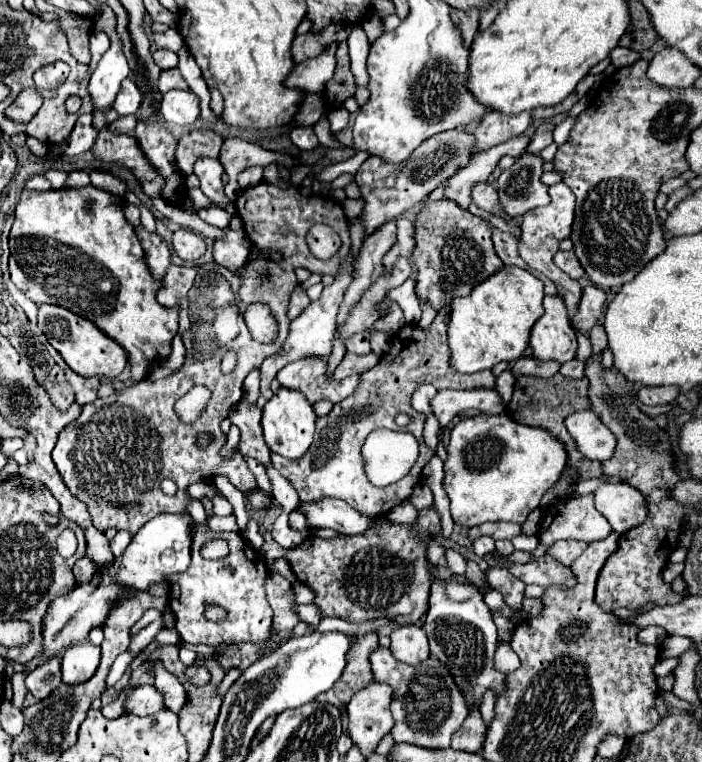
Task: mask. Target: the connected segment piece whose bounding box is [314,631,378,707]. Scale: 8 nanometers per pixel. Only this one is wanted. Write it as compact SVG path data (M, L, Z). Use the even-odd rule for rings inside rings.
M366 633L366 635L354 635L350 651L346 653L346 669L338 683L322 695L318 695L314 701L318 703L332 703L336 707L342 707L350 703L350 697L358 693L362 687L372 683L372 671L370 671L370 661L368 655L370 651L378 647L378 635Z

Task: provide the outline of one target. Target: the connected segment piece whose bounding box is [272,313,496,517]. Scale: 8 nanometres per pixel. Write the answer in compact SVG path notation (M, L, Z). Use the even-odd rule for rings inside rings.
M444 313L436 315L430 331L424 331L418 325L404 325L398 331L398 335L392 339L392 347L386 355L382 355L380 363L362 375L362 383L358 391L354 391L352 397L346 397L344 401L336 403L330 415L316 421L314 443L302 459L290 461L280 455L272 455L272 465L294 485L300 499L316 501L320 497L338 497L366 517L384 517L392 507L400 505L406 497L410 497L414 485L422 475L422 467L434 455L434 451L428 449L422 437L426 417L420 417L410 405L410 397L416 391L416 387L424 383L432 383L436 389L474 389L474 387L492 389L496 381L492 371L460 375L454 369L450 369L448 365L450 349L446 343L446 329L448 329L448 319ZM398 413L406 413L414 417L412 423L408 423L404 429L416 435L420 443L420 459L414 463L414 467L404 479L400 479L390 487L378 489L370 485L370 481L366 479L360 447L366 435L378 427L398 429L394 423L394 417Z

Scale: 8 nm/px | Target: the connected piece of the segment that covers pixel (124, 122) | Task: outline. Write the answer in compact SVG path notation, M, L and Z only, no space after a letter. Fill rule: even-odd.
M136 115L123 116L110 126L112 132L118 131L118 133L134 133L134 125L138 125L138 117Z

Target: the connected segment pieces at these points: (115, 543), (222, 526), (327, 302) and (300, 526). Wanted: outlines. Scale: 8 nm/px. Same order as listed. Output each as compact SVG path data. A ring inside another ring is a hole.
M120 530L110 541L110 546L115 557L119 557L125 551L131 541L131 534L128 531Z
M212 507L208 509L208 515L210 515L210 519L208 519L208 527L210 527L212 531L238 531L238 525L236 525L234 515L218 517L218 515L212 511Z
M352 255L350 259L344 261L342 265L342 275L338 275L338 279L334 279L334 283L330 287L326 287L322 291L322 297L318 303L310 303L308 309L290 323L290 335L282 347L282 351L278 355L272 355L270 359L266 359L262 363L262 377L260 377L260 393L270 399L272 397L272 389L270 389L270 383L274 381L276 373L286 367L288 363L294 363L294 361L300 361L300 359L306 359L306 357L328 357L330 353L330 341L332 341L332 335L334 335L334 323L336 323L336 313L338 313L338 305L342 301L342 295L346 291L346 283L350 283L350 275L354 271L354 259L356 255Z
M292 511L290 513L290 527L294 531L308 531L308 523L306 523L306 517L300 513L300 511Z

